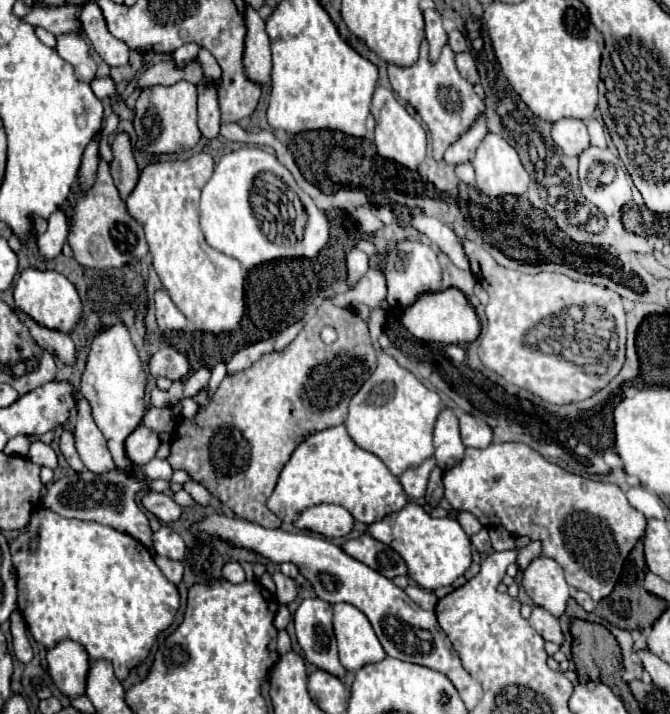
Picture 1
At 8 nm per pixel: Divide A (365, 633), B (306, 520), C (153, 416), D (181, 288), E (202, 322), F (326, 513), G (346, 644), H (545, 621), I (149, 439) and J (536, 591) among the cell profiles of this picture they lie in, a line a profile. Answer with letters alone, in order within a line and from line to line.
A G
B F
C
D E
H
I
J

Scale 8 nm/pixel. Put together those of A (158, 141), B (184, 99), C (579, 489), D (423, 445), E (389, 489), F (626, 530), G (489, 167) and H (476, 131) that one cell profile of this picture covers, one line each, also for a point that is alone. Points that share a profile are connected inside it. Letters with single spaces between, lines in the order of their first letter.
A B
C F
D
E
G
H

